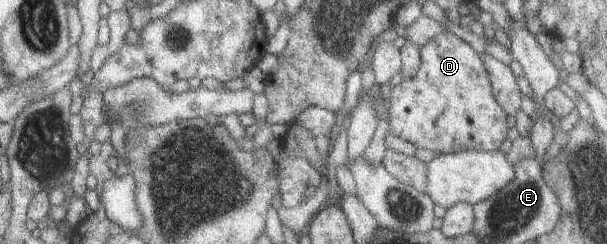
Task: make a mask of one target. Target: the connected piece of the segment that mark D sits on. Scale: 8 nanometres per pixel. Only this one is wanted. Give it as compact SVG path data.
M443 31L419 48L417 55L418 65L413 76L401 79L401 83L391 87L389 95L386 95L386 99L389 100L388 133L415 146L419 145L419 139L423 137L423 129L429 129L437 140L442 140L442 133L451 131L453 143L464 150L496 151L507 138L507 117L493 98L487 73L478 57L479 53L465 41Z

